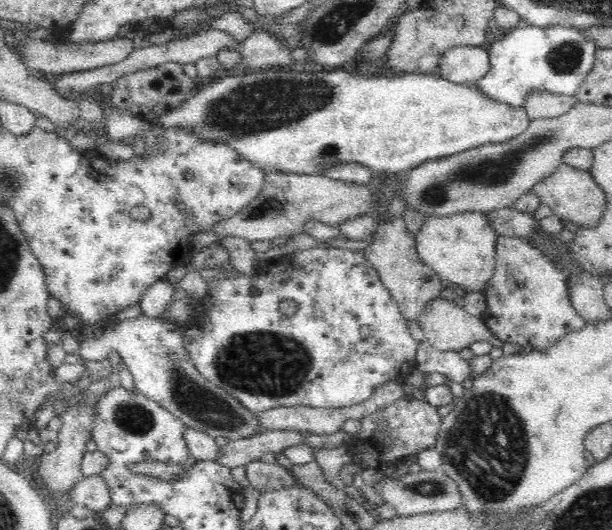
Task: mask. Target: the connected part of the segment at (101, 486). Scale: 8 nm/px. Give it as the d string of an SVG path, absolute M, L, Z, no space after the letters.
M100 475L86 476L79 480L69 492L71 504L83 504L93 513L107 509L111 504L109 488Z

